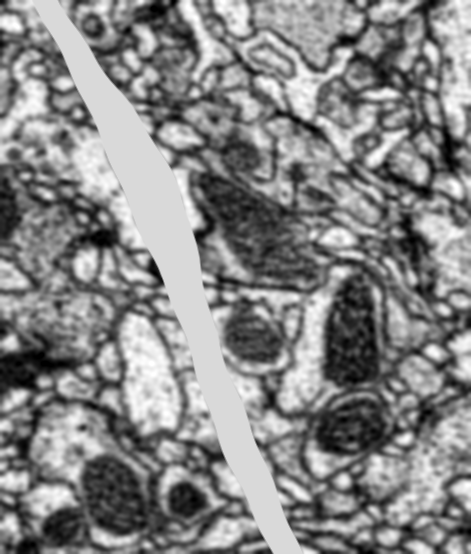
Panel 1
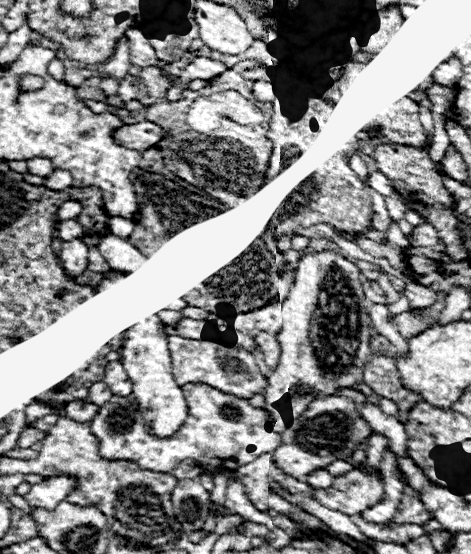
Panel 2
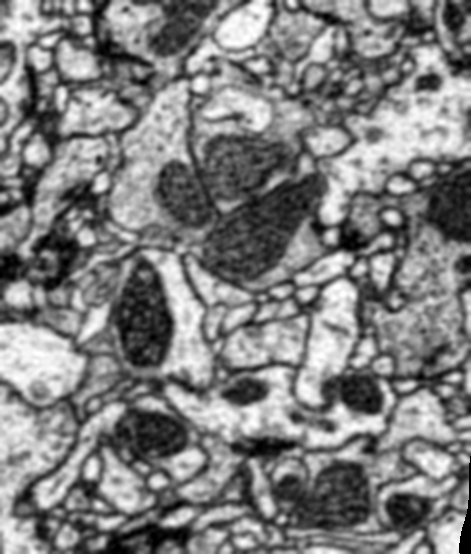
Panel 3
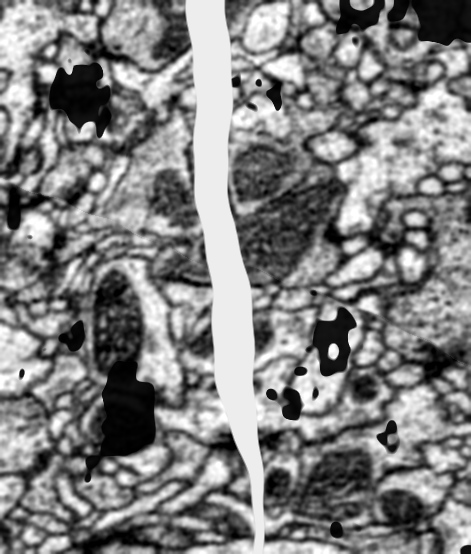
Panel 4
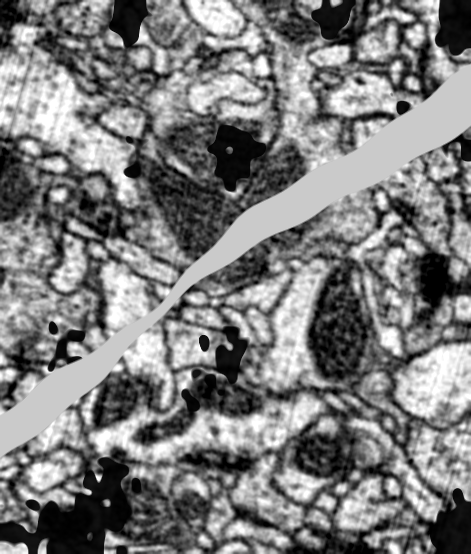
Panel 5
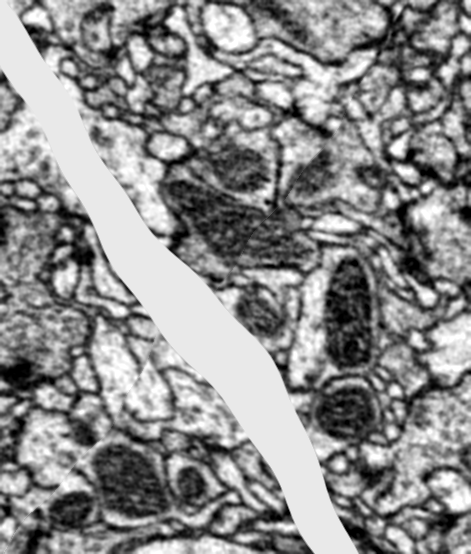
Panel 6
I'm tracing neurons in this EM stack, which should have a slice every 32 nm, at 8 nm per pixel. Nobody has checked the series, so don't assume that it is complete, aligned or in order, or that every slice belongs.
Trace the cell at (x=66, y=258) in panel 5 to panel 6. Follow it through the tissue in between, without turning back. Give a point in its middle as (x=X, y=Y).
(x=64, y=280)

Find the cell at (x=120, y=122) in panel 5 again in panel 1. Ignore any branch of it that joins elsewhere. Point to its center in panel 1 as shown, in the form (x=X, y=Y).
(x=180, y=136)

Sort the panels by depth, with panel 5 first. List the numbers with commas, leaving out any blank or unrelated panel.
5, 3, 2, 4, 6, 1

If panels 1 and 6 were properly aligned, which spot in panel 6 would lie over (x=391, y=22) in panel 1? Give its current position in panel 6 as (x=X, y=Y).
(x=429, y=0)

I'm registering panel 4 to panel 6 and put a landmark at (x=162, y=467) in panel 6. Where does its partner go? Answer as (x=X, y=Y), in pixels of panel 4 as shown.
(x=303, y=469)

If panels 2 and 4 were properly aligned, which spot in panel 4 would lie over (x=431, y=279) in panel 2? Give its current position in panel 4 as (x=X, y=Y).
(x=24, y=273)

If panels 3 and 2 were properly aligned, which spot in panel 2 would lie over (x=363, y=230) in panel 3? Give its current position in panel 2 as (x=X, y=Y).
(x=91, y=222)

